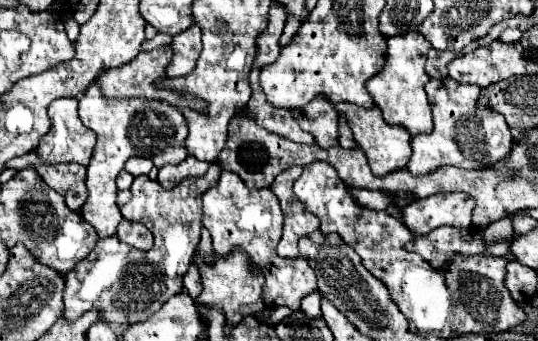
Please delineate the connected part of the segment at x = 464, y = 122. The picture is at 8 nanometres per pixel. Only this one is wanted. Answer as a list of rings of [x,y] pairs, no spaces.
[[[450,77],[430,79],[426,85],[426,95],[434,115],[434,129],[428,135],[420,133],[412,137],[412,157],[408,169],[414,175],[422,175],[442,165],[454,165],[464,169],[486,169],[498,165],[510,155],[514,139],[502,115],[494,111],[480,111],[476,107],[480,87],[462,85]]]

